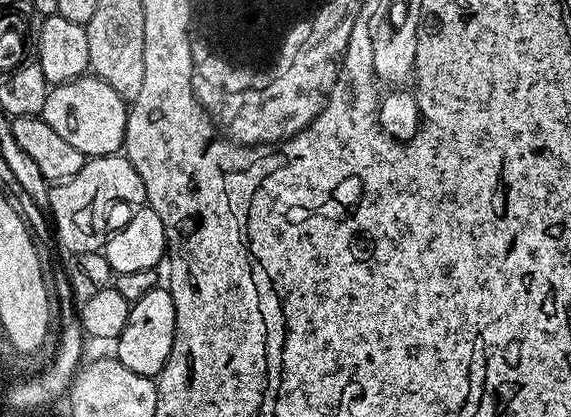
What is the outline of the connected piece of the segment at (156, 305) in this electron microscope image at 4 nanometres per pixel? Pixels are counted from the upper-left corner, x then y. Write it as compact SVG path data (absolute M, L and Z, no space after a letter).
M157 286L130 304L126 326L114 342L114 356L122 362L122 366L126 366L126 370L156 378L166 366L166 358L170 358L175 341L176 299L167 287Z

